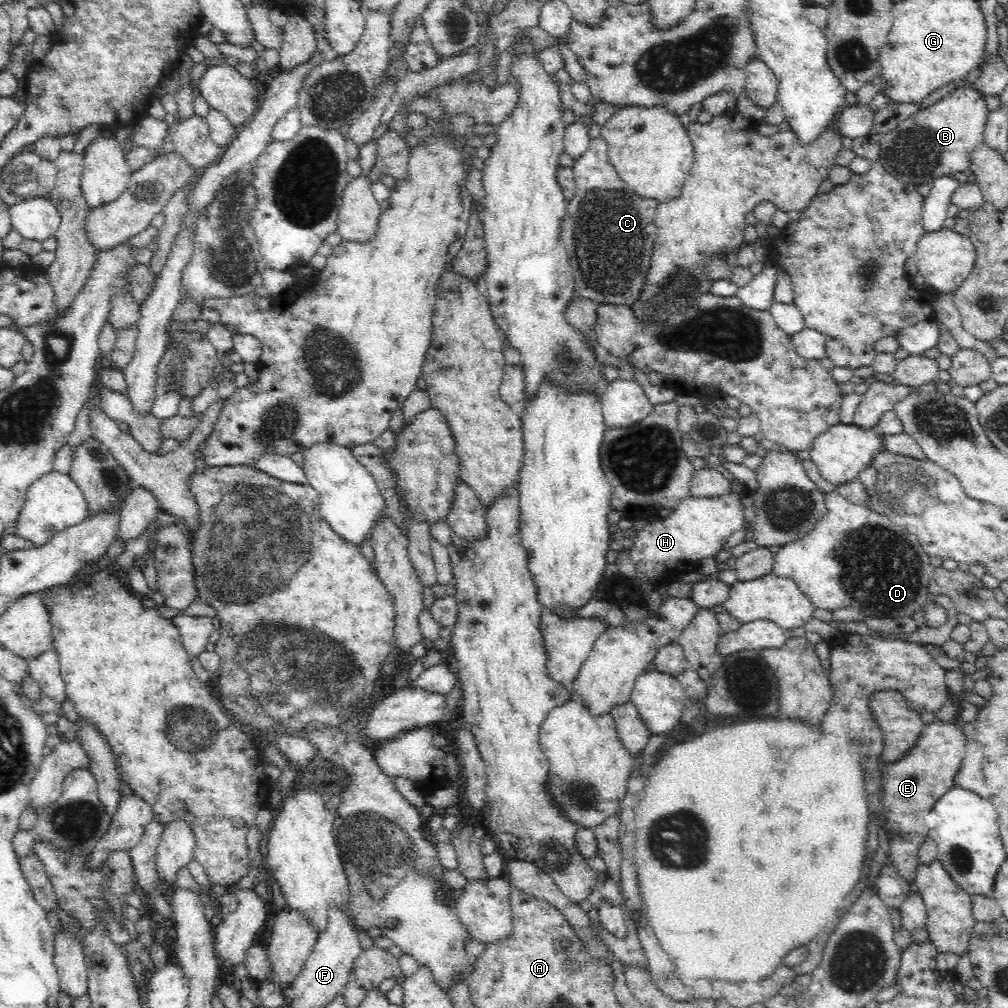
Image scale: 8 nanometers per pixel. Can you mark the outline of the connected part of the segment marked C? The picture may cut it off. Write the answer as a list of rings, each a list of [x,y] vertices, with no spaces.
[[[602,137],[593,138],[589,148],[573,166],[575,194],[567,201],[566,216],[561,227],[561,241],[567,251],[571,271],[575,279],[575,296],[582,299],[632,306],[641,296],[646,284],[646,272],[650,268],[653,246],[656,240],[656,212],[659,202],[639,197],[620,179],[618,172],[610,163],[608,144]]]

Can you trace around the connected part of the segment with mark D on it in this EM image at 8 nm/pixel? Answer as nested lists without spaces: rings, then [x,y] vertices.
[[[836,492],[825,493],[825,501],[827,512],[814,524],[814,528],[804,536],[782,545],[773,555],[773,573],[776,576],[792,579],[814,608],[831,612],[839,608],[851,608],[864,617],[898,620],[912,617],[930,602],[926,596],[935,567],[917,536],[903,530],[887,516],[864,505],[854,504]]]

